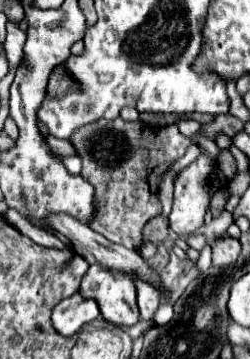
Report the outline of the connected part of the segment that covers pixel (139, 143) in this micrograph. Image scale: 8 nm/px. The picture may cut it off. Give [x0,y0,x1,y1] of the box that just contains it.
[70,117,196,249]

